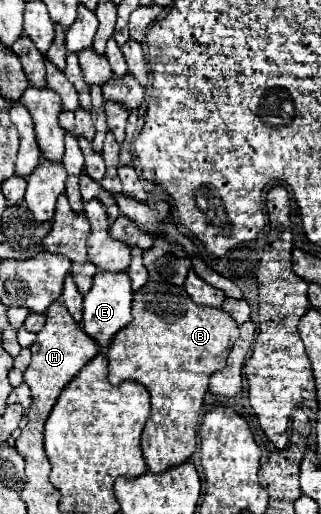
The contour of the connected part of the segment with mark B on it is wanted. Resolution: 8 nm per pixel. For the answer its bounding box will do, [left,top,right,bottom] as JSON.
[106,281,239,473]

